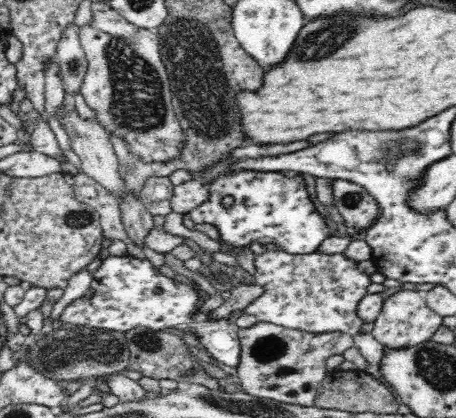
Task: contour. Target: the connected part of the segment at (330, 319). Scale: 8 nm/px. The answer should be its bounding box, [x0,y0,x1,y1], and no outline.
[243,251,384,380]

